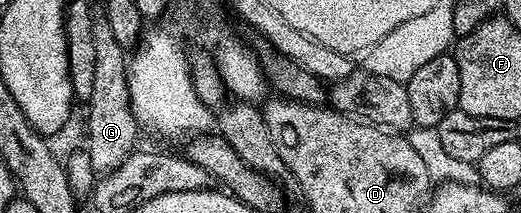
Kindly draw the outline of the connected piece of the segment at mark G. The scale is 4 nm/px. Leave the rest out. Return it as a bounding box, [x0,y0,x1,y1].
[84,19,140,175]

